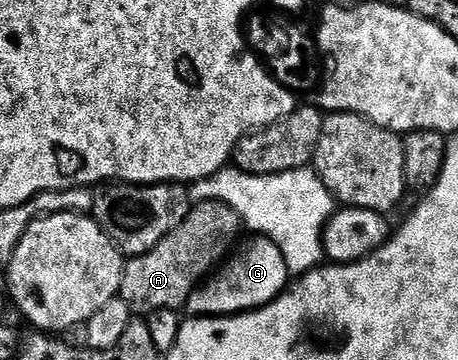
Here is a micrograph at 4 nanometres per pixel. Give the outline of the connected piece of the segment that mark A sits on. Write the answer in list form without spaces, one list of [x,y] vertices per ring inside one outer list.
[[[224,201],[192,204],[181,227],[173,227],[173,231],[169,231],[169,235],[165,235],[157,247],[140,257],[130,258],[124,264],[119,296],[139,315],[155,313],[158,309],[182,310],[191,292],[232,252],[239,229],[239,217]]]

